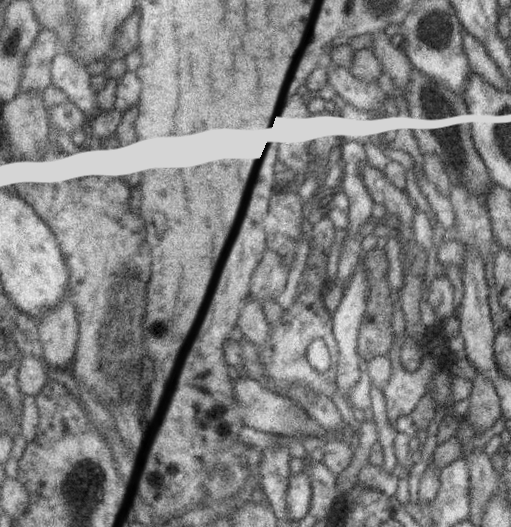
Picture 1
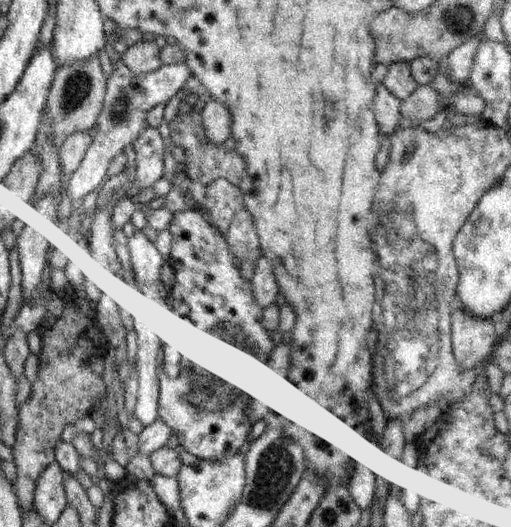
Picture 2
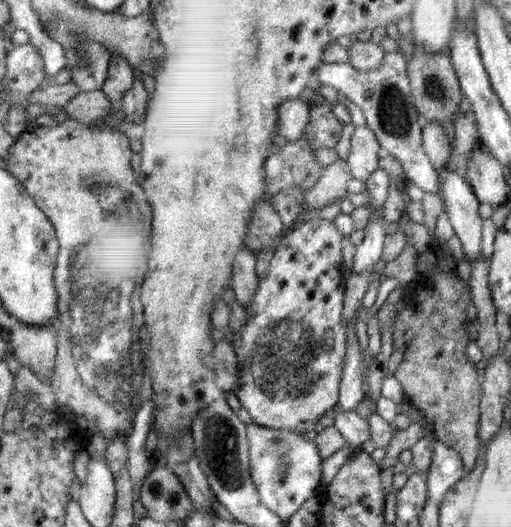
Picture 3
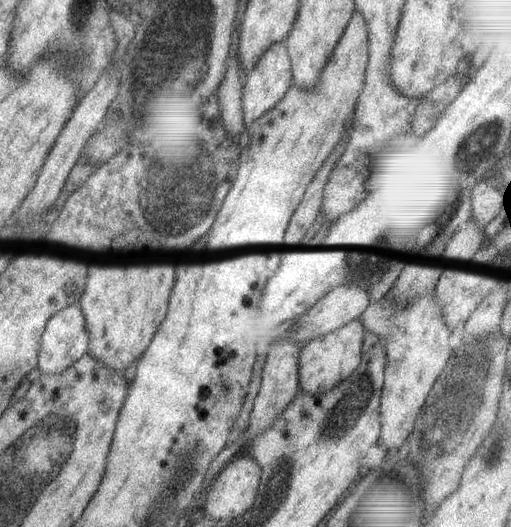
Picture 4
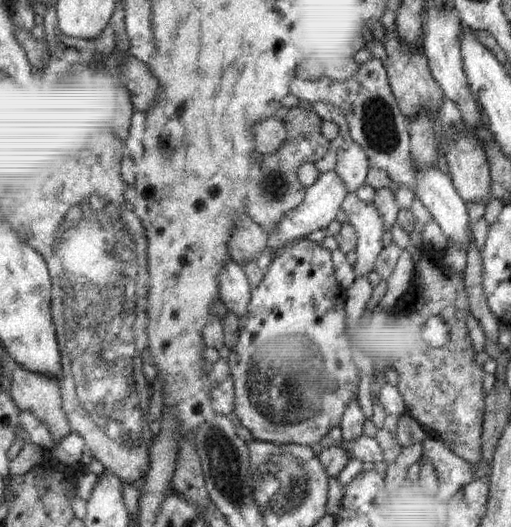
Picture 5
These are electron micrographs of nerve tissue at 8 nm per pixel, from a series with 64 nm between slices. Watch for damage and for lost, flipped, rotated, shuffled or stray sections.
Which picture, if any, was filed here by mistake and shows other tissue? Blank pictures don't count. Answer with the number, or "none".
4

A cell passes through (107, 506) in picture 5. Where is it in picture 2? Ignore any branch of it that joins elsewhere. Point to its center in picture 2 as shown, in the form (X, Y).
(396, 525)

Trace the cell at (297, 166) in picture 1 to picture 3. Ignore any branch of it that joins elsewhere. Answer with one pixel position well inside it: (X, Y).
(295, 115)

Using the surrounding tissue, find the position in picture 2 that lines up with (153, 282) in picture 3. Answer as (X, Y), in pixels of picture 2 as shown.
(359, 280)

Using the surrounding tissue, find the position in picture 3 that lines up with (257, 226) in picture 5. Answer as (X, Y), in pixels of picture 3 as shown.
(264, 204)

